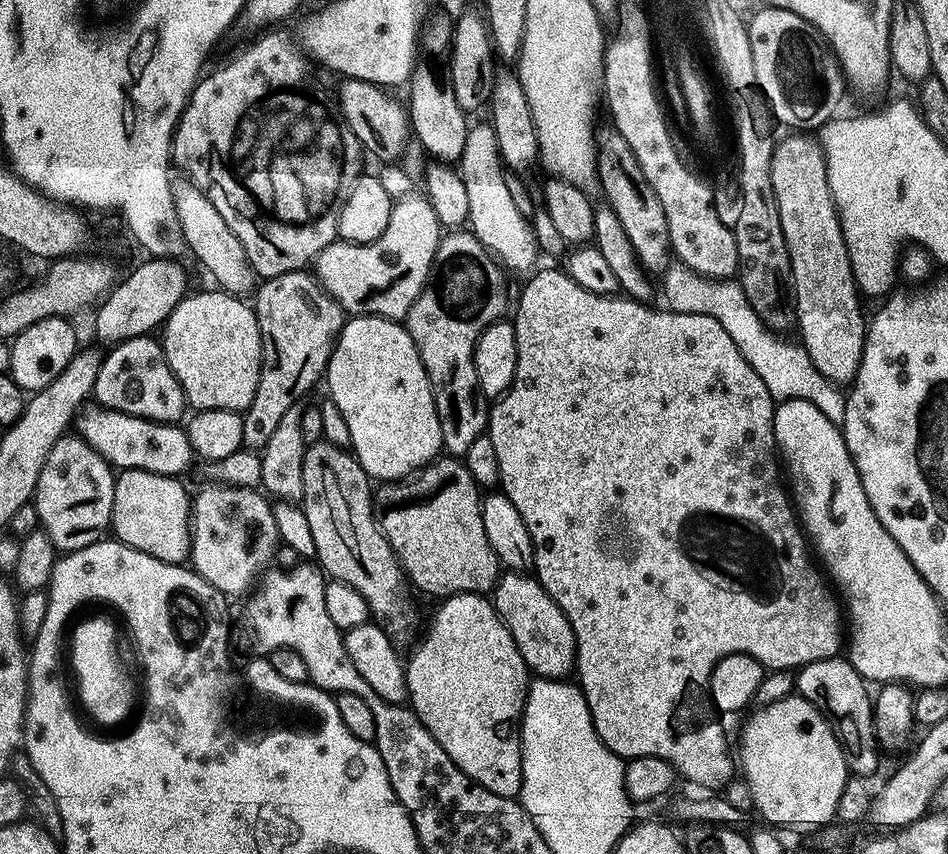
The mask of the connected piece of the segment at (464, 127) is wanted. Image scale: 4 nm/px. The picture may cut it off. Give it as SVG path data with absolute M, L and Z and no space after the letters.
M424 64L417 65L408 83L410 102L408 101L409 123L423 148L441 163L457 163L466 144L466 134L470 127L466 113L458 106L453 94L453 86L447 77L440 74L434 76L432 70Z

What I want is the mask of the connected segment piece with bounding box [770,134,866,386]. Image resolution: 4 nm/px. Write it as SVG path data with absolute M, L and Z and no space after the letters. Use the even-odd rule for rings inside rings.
M788 134L784 141L781 139L775 145L770 166L774 198L777 200L782 233L785 234L786 248L789 251L788 268L792 272L792 292L796 295L796 316L800 319L799 339L818 372L834 385L848 386L856 378L864 353L866 316L864 320L864 312L860 309L862 296L856 286L856 276L852 273L852 259L848 256L840 215L830 194L824 150L813 137L811 140L804 135L808 134Z

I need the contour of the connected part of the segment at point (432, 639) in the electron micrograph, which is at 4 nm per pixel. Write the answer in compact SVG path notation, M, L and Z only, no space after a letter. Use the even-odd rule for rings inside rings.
M457 592L441 604L428 637L406 660L410 707L475 784L499 796L515 797L520 790L518 721L530 669L491 599L478 592Z

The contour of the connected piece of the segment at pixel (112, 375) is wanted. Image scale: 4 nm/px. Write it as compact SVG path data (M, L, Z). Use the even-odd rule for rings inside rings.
M147 335L123 340L109 351L112 352L109 356L101 359L94 400L97 405L124 412L125 416L140 416L143 420L170 424L185 415L184 391L166 362L161 341L152 339L156 338Z

